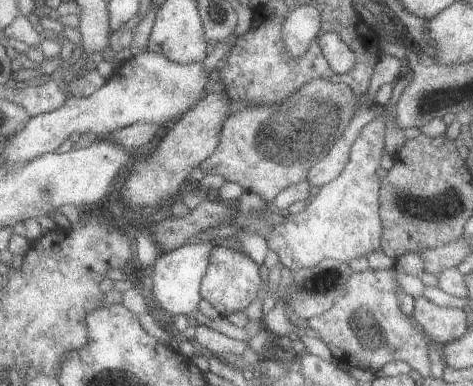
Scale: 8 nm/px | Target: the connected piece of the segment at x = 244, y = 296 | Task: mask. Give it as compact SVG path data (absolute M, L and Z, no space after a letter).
M215 246L212 252L213 264L210 264L202 286L202 296L219 314L228 317L235 312L246 310L254 300L258 299L258 292L266 288L262 280L262 268L244 250L242 252L224 246Z

